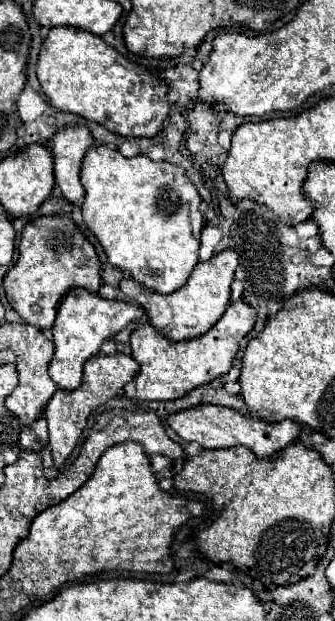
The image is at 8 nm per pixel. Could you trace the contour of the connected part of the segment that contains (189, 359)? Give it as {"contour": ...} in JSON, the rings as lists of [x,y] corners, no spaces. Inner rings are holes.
{"contour":[[[242,300],[228,306],[224,316],[200,338],[184,340],[184,342],[172,342],[164,338],[160,332],[156,332],[150,324],[140,326],[132,332],[130,344],[132,344],[132,358],[140,364],[140,374],[136,380],[126,384],[124,394],[126,398],[134,402],[166,402],[186,396],[190,390],[194,390],[200,384],[212,382],[214,378],[226,374],[240,350],[240,342],[244,336],[252,330],[256,320],[256,310],[244,304]]]}

